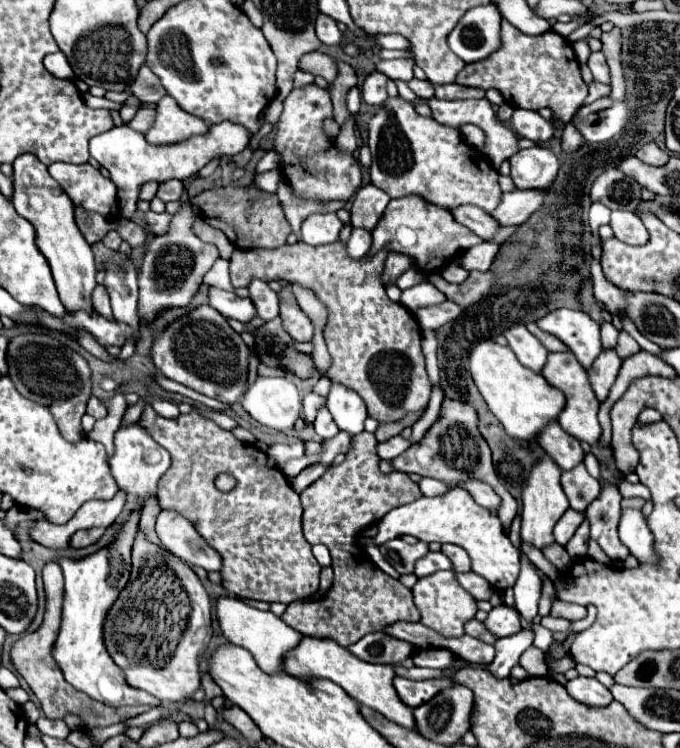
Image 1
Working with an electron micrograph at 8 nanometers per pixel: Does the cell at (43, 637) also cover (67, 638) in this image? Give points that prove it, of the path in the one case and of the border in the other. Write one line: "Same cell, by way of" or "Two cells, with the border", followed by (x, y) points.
Two cells, with the border (65, 584), (60, 630), (51, 652), (67, 684), (72, 685), (72, 687), (75, 687), (80, 692)

